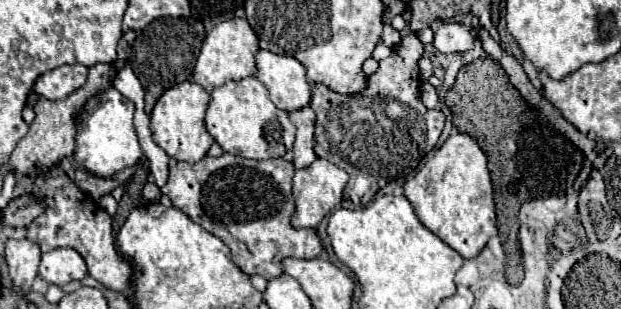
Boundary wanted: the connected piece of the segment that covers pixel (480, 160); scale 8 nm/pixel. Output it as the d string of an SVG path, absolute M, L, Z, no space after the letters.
M453 131L449 139L433 151L415 177L405 187L405 197L411 201L419 221L455 249L463 259L477 257L487 245L489 237L497 235L493 185L488 161L475 139Z

